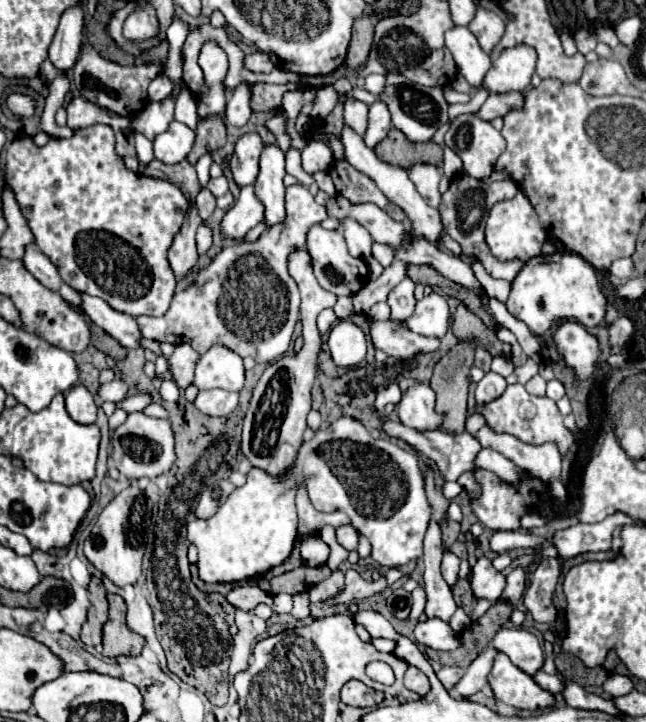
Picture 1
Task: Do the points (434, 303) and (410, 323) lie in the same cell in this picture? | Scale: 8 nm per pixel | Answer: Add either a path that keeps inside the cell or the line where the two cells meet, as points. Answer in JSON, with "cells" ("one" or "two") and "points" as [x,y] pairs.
{"cells":"one","points":[[436,316]]}

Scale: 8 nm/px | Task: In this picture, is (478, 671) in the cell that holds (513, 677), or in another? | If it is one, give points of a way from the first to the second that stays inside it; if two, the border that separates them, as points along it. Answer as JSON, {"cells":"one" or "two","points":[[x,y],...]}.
{"cells":"two","points":[[489,690],[487,676],[491,673],[494,657],[498,653]]}

